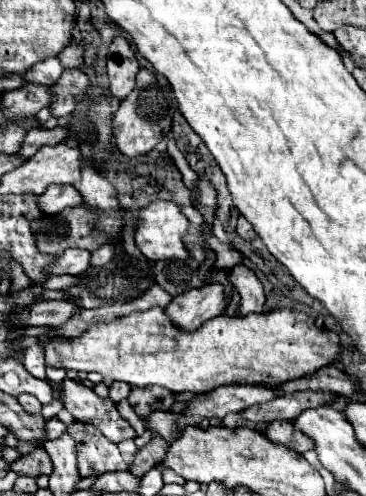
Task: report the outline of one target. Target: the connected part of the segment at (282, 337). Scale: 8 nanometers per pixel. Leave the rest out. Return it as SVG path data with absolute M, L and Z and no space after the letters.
M160 307L130 313L124 317L118 317L110 323L96 323L90 325L82 335L70 337L64 341L50 339L44 347L44 361L48 367L54 369L72 369L72 371L84 371L84 373L100 373L114 381L124 381L130 387L166 387L174 393L208 393L222 385L280 385L284 381L300 379L306 375L312 375L320 367L330 365L338 359L340 343L338 335L334 331L318 329L314 319L306 313L290 311L290 309L274 309L260 315L218 315L204 323L194 333L184 333L170 325L168 317Z

